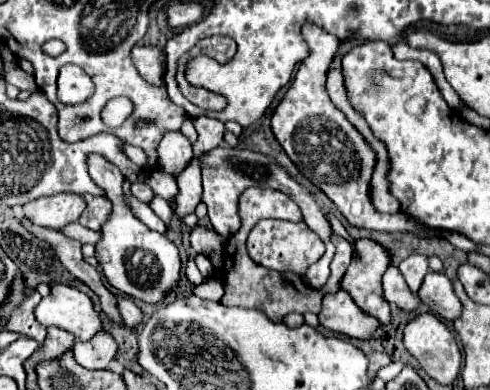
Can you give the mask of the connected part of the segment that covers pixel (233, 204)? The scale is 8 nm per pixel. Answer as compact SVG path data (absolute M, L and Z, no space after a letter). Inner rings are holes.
M216 147L212 151L202 153L200 157L200 165L202 165L202 177L204 177L204 195L202 201L208 205L208 219L214 227L216 233L220 233L222 237L232 237L238 229L240 229L240 217L238 217L238 199L244 193L244 189L248 187L270 187L276 191L282 191L284 195L288 195L302 211L304 215L304 223L308 225L310 231L314 231L322 243L326 245L324 255L306 271L306 283L314 289L322 289L330 277L330 261L334 257L334 245L330 243L330 223L324 219L324 211L322 207L270 157L262 155L262 153L254 153L248 149L232 149L232 147Z

